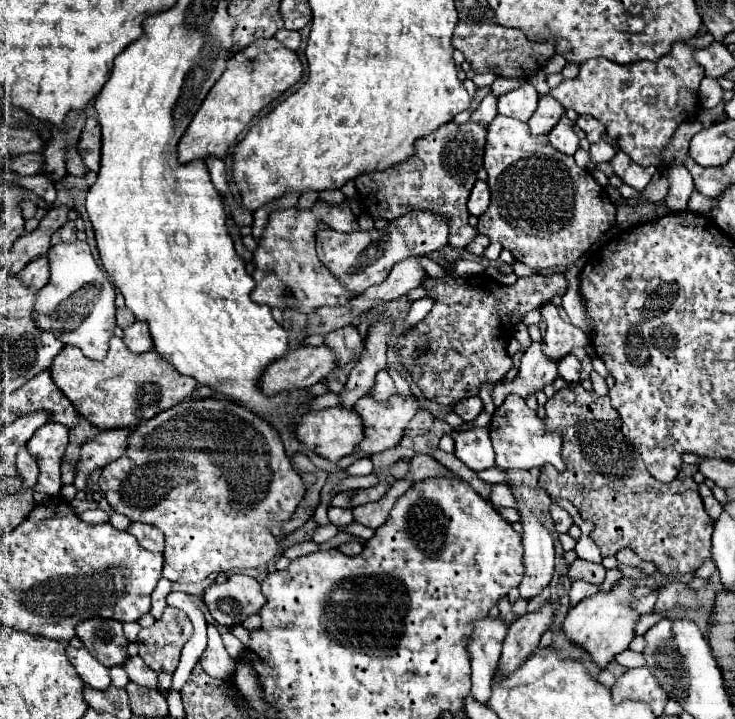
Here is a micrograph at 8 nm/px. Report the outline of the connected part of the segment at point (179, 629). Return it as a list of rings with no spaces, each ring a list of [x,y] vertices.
[[[165,607],[165,613],[155,625],[141,629],[137,637],[139,655],[155,673],[175,673],[181,649],[193,635],[189,617],[175,607]]]

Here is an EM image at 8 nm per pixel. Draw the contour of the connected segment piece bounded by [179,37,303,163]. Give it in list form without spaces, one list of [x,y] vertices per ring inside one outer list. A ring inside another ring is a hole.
[[[261,39],[247,45],[231,57],[227,71],[219,77],[215,87],[205,97],[199,113],[193,117],[185,135],[179,141],[179,161],[191,163],[195,159],[217,157],[223,159],[249,121],[271,101],[283,95],[303,75],[303,65],[295,51],[287,49],[277,39]]]

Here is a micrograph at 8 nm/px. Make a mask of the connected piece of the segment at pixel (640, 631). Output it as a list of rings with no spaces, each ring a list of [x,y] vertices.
[[[666,612],[642,615],[635,627],[635,636],[644,635],[657,621],[666,615]]]

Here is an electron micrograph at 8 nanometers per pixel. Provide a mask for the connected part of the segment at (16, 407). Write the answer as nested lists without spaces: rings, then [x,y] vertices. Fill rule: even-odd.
[[[49,371],[39,373],[37,377],[27,381],[23,387],[9,393],[3,399],[1,407],[17,413],[17,417],[21,417],[21,413],[47,411],[51,415],[51,421],[61,423],[67,429],[73,429],[79,423],[77,409],[53,383]]]

